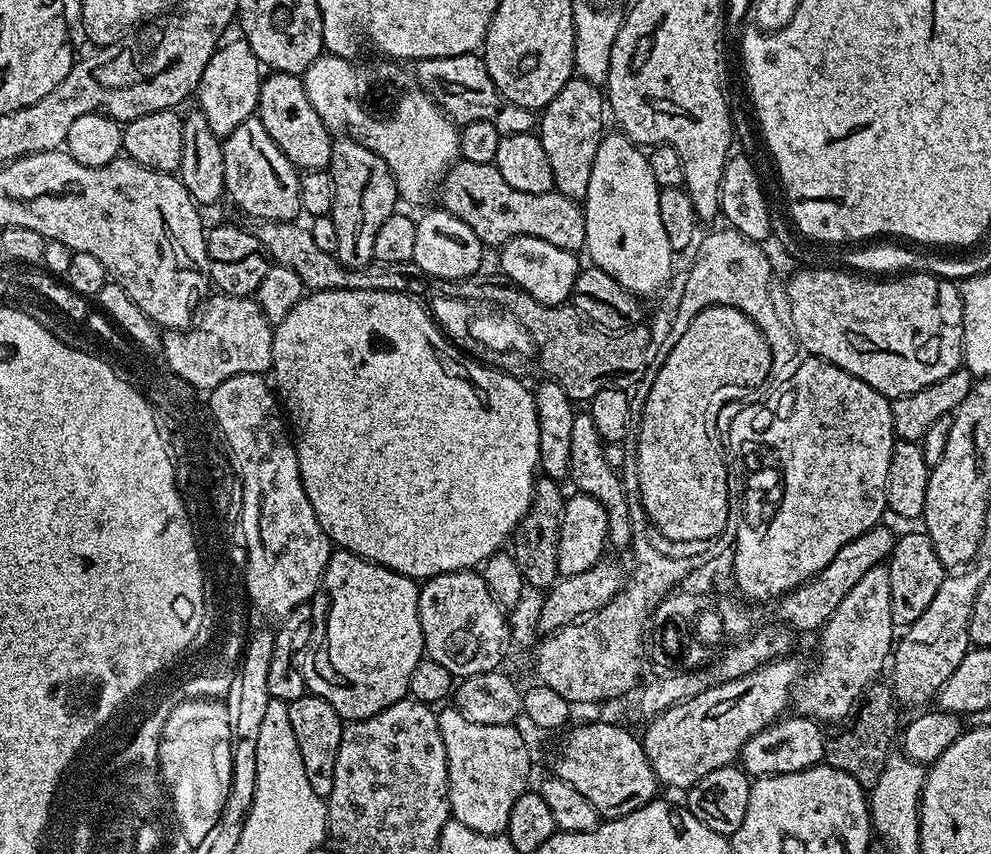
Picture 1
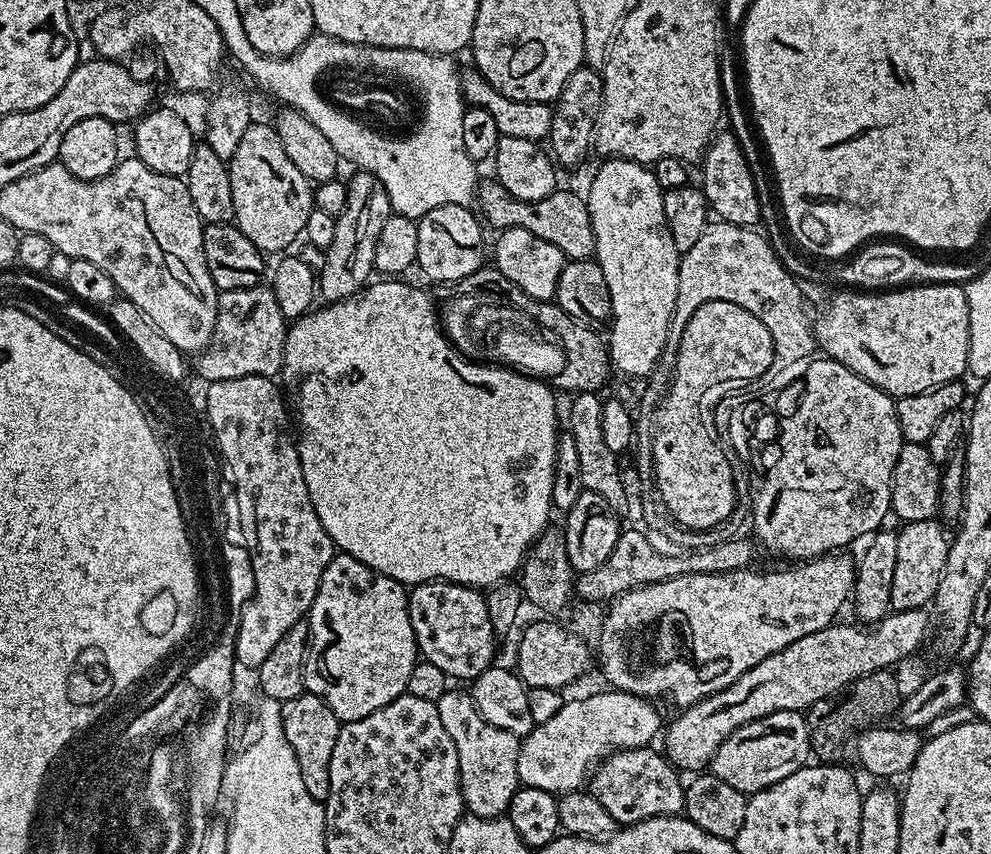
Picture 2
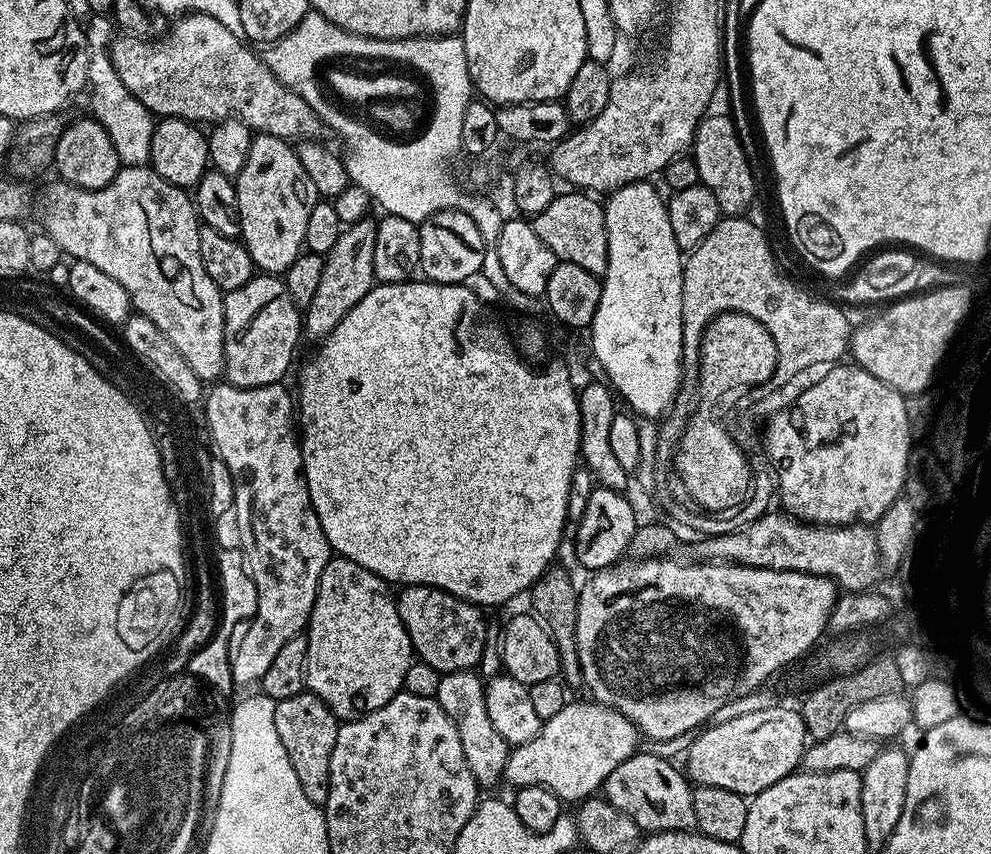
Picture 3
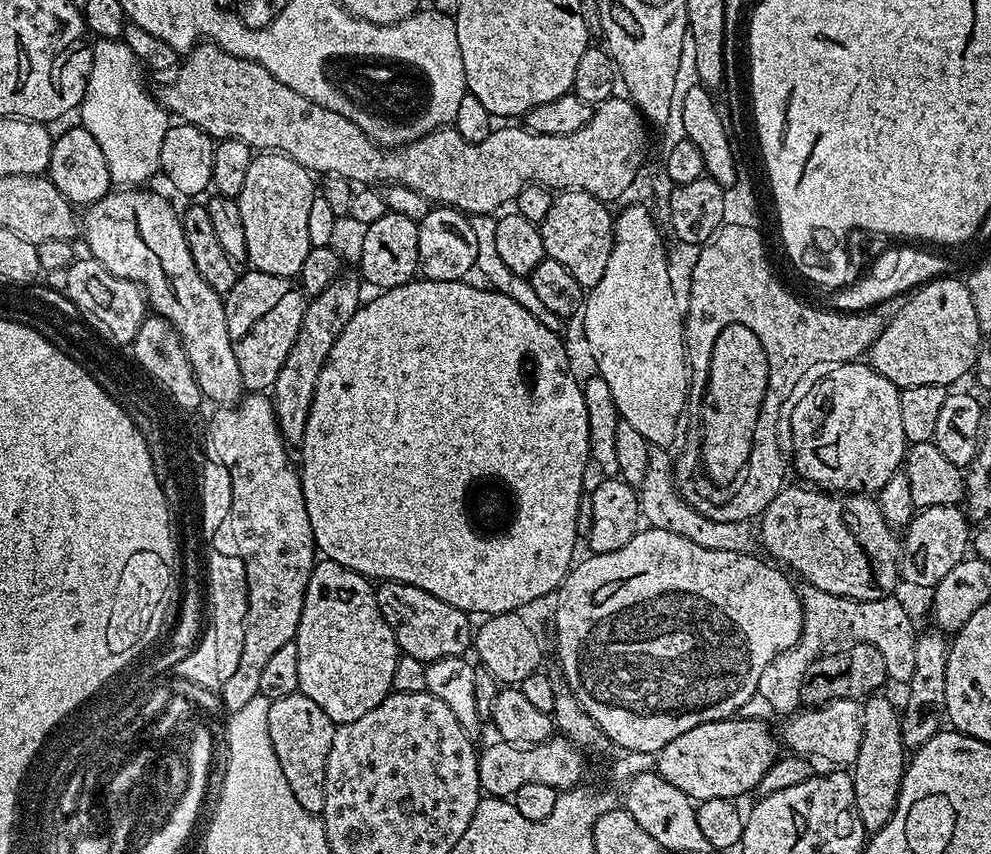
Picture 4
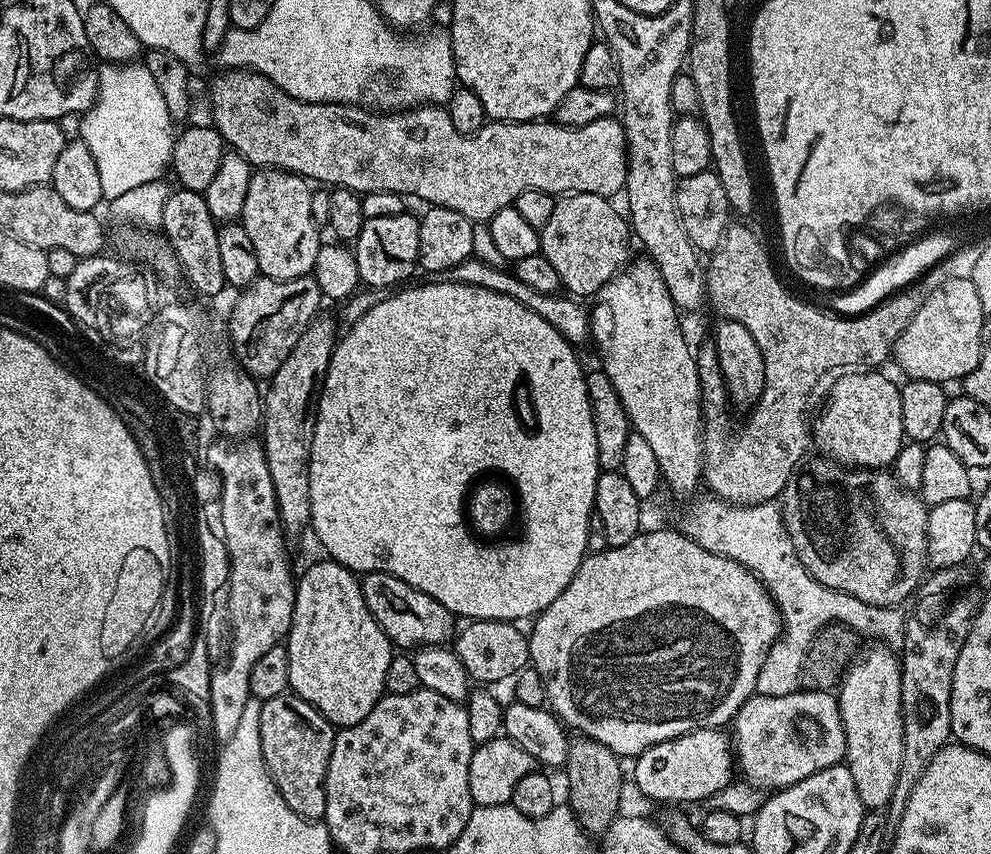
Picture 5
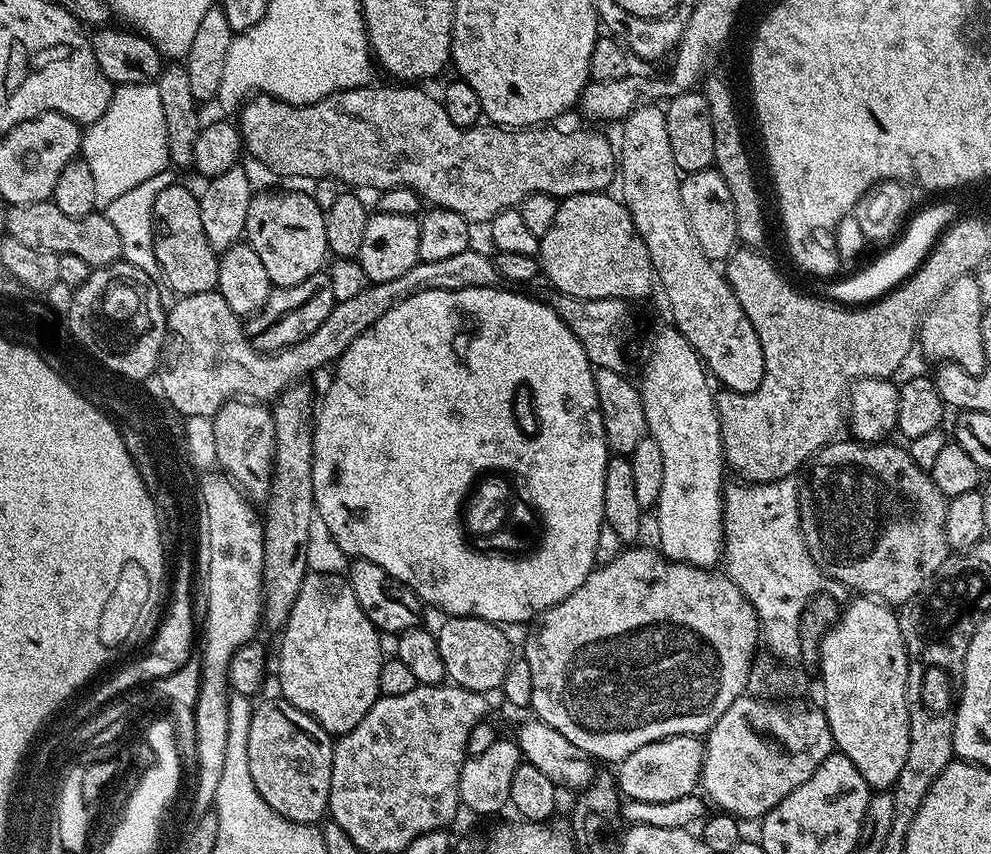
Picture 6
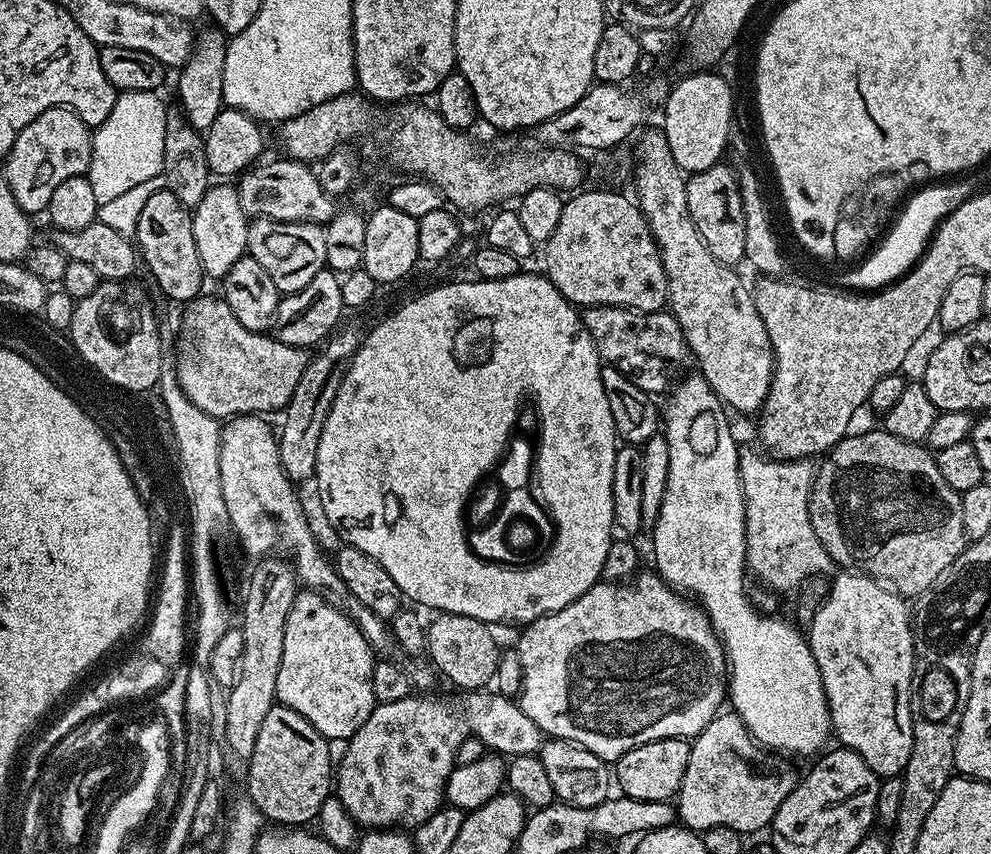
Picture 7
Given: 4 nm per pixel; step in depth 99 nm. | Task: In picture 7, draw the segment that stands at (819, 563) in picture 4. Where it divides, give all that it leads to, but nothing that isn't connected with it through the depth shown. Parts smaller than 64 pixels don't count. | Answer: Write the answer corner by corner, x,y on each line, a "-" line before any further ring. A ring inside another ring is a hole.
883,430
860,432
857,436
849,434
844,439
839,440
833,448
829,448
820,462
821,464
818,464
812,477
812,493
808,499
808,509
814,526
814,534
818,534
818,542
822,542
826,554
830,554
833,565
844,570
859,570
885,585
891,586
901,596
915,598
923,596
932,587
934,578
943,574
963,554
966,547
966,537
962,526
961,493
954,491
950,486
946,486
946,478
942,478
942,473
938,471
935,455
923,443
911,444

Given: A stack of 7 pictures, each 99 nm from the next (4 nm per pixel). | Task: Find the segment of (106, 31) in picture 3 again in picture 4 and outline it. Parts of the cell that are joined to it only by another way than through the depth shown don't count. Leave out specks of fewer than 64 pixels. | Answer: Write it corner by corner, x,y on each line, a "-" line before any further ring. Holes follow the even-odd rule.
123,38
119,40
97,39
91,45
92,65
86,82
84,97
78,109
79,123
90,134
94,134
102,155
106,158
106,166
110,166
110,178
116,186
144,186
152,175
160,172
160,155
162,154
162,138
166,138
166,130
170,127
170,116
163,103
156,100
144,89
144,80
140,77
141,65
131,52
130,46

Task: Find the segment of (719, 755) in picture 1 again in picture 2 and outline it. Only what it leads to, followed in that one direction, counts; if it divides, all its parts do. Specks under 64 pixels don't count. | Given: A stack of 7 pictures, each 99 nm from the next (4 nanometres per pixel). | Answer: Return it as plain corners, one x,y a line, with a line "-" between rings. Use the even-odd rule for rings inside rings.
922,608
892,612
883,620
868,627
857,626
855,623
852,625
834,622
828,628
814,630
814,634
806,634
806,638
798,638
798,642
790,642
790,646
778,650
778,654
770,654
770,658
762,658
762,662
758,662
758,666
746,670
746,674
742,674
742,678
738,678
738,682
726,686
726,690
708,696
696,704
687,705
681,711
684,713
674,717
672,725
669,728
667,725
666,731
663,733
663,755
669,764
685,773
688,771
688,774
696,774
707,769
723,740
735,732
736,728
746,726
747,723
754,722
755,719
766,718
767,715
774,714
776,711
803,713
812,708
814,702
827,700
828,697
843,692
849,684
853,684
858,678
862,678
866,674
874,674
877,670
891,669
896,666
892,664
914,655
919,650
920,643
928,636
928,614

